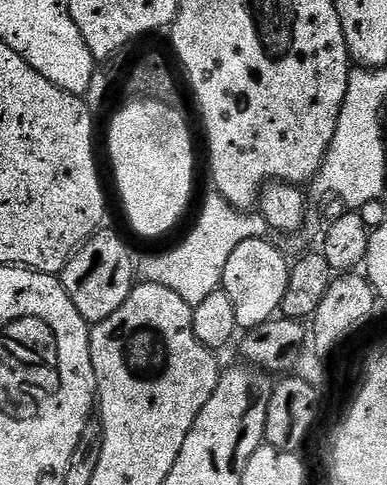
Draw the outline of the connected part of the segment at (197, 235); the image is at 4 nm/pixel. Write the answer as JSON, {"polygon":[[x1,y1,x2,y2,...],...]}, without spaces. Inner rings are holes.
{"polygon":[[213,191,201,205,201,214,193,225,193,230,178,243,174,249,161,253,158,257,149,257,140,262,139,273,145,281,167,287,179,295,189,305,203,303,207,295,221,288,223,267,227,267,227,259,231,259,231,251,252,237,265,237,270,232,267,219,257,211,242,211,235,208,221,194]]}

